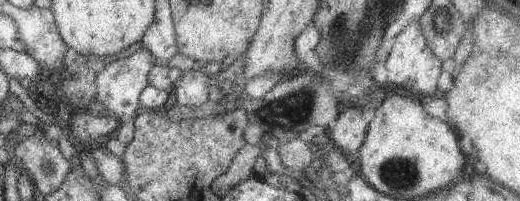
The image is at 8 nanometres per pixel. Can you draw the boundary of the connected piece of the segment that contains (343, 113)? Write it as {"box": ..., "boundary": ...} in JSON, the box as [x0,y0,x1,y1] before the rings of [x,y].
{"box":[331,107,368,155],"boundary":[[[360,107],[341,108],[332,128],[331,138],[346,155],[359,151],[364,143],[368,120],[363,118],[365,110]]]}

